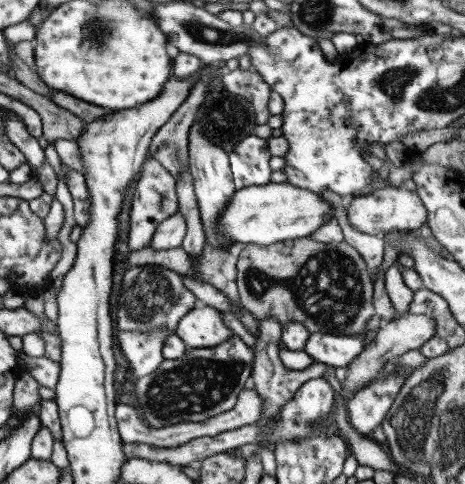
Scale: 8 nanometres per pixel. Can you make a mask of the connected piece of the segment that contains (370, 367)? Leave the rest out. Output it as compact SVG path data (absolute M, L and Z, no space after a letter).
M407 313L398 319L381 323L373 340L345 367L346 373L340 392L342 400L346 403L352 397L352 392L356 392L370 378L374 378L388 360L402 355L407 350L418 349L423 342L433 336L434 330L435 321L424 314Z

